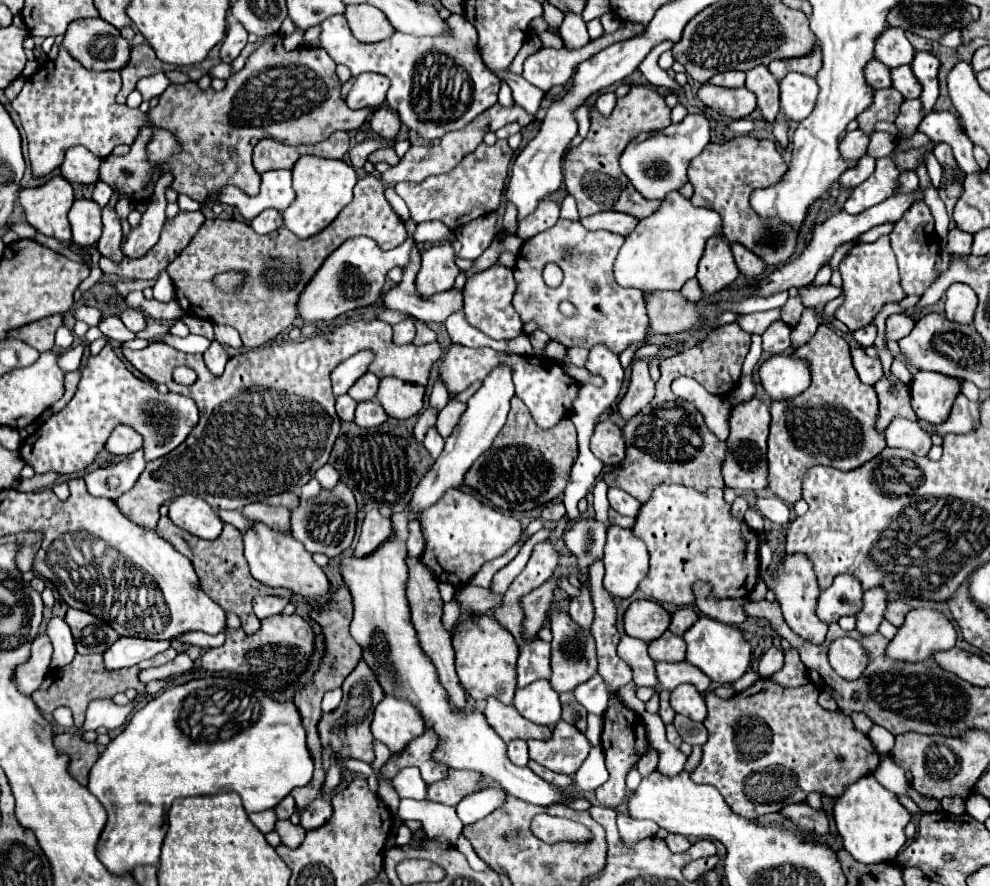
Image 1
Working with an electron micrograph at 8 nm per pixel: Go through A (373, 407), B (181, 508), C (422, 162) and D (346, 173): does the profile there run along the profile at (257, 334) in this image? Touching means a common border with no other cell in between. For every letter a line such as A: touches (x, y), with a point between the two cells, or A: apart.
A: apart
B: apart
C: touches (382, 181)
D: touches (326, 227)

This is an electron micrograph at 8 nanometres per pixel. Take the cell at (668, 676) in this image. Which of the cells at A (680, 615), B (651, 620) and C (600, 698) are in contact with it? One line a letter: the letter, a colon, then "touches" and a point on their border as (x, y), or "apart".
A: apart
B: apart
C: apart

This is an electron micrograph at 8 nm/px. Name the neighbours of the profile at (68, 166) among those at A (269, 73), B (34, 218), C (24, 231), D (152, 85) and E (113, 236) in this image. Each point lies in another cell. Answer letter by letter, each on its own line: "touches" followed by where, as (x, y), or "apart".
A: touches (99, 168)
B: touches (68, 180)
C: apart
D: apart
E: apart

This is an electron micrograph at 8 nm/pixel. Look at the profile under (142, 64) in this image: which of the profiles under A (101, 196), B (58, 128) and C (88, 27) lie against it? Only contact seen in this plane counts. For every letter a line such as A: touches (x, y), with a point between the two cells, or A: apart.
A: apart
B: touches (118, 90)
C: touches (128, 60)

